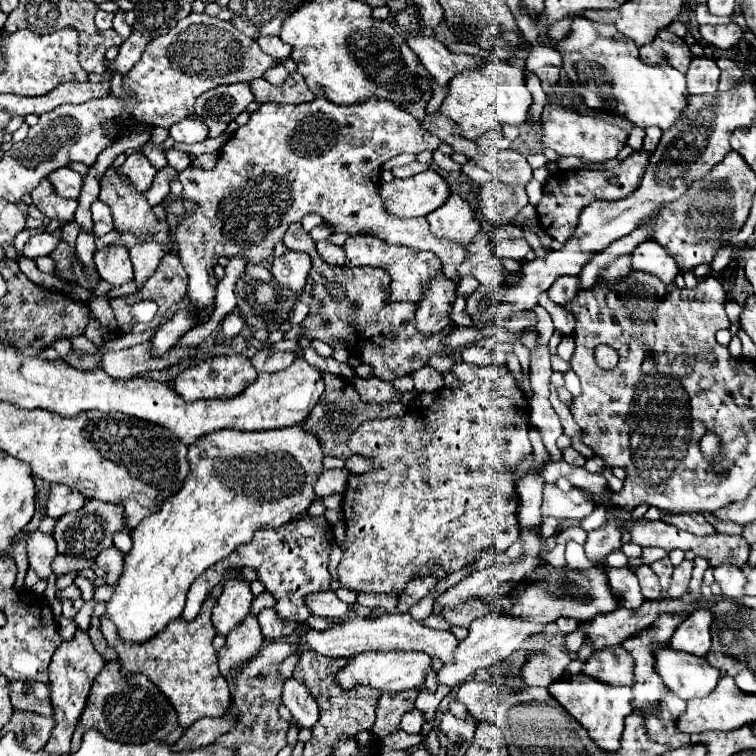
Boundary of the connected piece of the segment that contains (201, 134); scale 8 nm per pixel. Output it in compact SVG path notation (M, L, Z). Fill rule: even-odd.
M185 119L185 121L175 123L169 129L169 133L179 143L199 143L199 141L205 141L209 137L209 127L203 121Z

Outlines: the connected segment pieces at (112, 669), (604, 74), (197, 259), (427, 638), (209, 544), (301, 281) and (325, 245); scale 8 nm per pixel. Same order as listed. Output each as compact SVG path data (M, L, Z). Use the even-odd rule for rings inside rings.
M107 663L99 673L99 677L95 679L85 711L79 717L79 723L71 741L71 751L75 753L79 749L81 737L89 729L95 729L103 733L107 739L119 741L119 743L165 741L165 745L173 745L181 737L183 729L177 723L177 713L173 705L159 693L161 691L147 677L131 675L123 679L119 673L119 663Z
M587 18L574 20L569 37L553 43L563 55L563 69L571 75L575 91L589 107L625 115L637 127L657 125L667 131L679 119L687 103L685 75L671 65L647 65L639 59L639 49L627 41L613 25L601 25Z
M317 97L301 105L261 105L251 113L249 123L239 127L225 143L219 153L217 169L203 171L199 167L189 167L179 173L179 181L183 183L183 199L193 201L197 207L185 211L183 219L179 219L173 231L177 241L177 255L189 277L189 305L195 305L199 311L211 309L211 305L215 305L217 279L213 277L213 267L217 265L219 255L239 253L251 263L261 263L273 253L273 245L283 239L287 227L293 221L301 221L301 217L307 213L319 213L323 221L335 229L335 233L343 231L349 235L361 235L365 231L371 231L371 235L381 237L389 243L433 251L441 259L441 271L449 273L449 277L453 277L453 283L457 285L457 281L461 279L461 275L457 273L457 265L463 263L465 249L461 249L461 245L453 241L441 241L439 237L433 237L425 217L399 219L389 215L383 207L383 199L379 197L381 171L385 161L401 153L417 155L421 151L435 151L439 145L441 139L425 131L415 117L411 117L391 101L369 99L361 105L335 105L325 97Z
M385 613L375 619L363 619L363 617L347 619L343 623L329 627L327 631L305 631L297 641L295 655L299 655L301 651L315 651L325 657L355 657L367 651L401 649L401 651L423 651L429 655L437 655L443 663L451 663L455 647L457 647L457 639L451 631L435 631L423 627L407 613Z
M301 425L275 431L231 431L221 429L197 439L189 445L189 475L177 495L161 505L161 511L145 517L133 531L133 547L123 557L123 573L111 599L105 603L105 617L115 623L123 641L149 641L165 629L169 621L183 613L191 583L217 561L227 557L237 545L247 543L259 529L275 529L291 517L303 513L315 499L313 485L323 471L323 451L319 439L307 433Z
M287 251L281 257L275 257L271 273L275 275L275 279L281 285L301 293L301 289L305 285L305 279L309 275L309 269L311 269L311 259L309 259L307 253Z
M325 239L325 241L317 241L315 247L317 247L319 257L321 257L327 265L343 265L343 261L345 261L345 253L343 253L343 249L337 247L337 245L333 245L329 239Z

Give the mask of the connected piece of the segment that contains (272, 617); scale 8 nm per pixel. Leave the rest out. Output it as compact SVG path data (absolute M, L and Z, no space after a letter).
M263 609L263 611L257 615L257 619L259 619L259 625L261 625L263 637L269 639L269 641L287 637L287 635L291 635L291 633L297 629L297 623L295 623L295 621L285 621L285 619L281 619L275 609Z

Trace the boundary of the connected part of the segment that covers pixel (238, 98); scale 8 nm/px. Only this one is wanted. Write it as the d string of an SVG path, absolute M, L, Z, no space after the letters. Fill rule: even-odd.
M233 83L209 89L195 101L195 113L201 119L231 123L253 101L249 83Z

